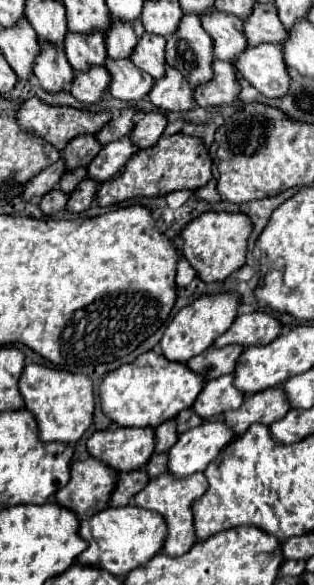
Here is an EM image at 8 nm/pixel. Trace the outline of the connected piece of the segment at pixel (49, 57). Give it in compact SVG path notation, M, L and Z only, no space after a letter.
M40 42L40 52L34 58L34 76L48 92L64 90L74 78L64 48L50 48L50 44Z

